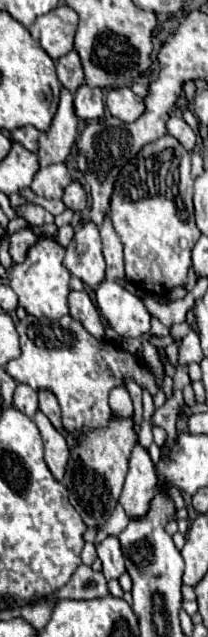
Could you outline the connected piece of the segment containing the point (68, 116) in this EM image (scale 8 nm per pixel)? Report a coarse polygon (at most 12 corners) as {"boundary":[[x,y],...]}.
{"boundary":[[61,87],[59,109],[39,137],[41,167],[71,153],[79,129],[73,93]]}

